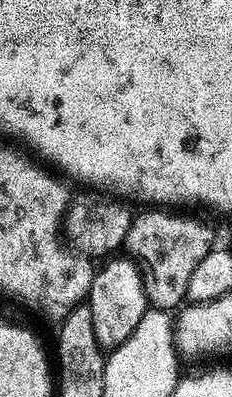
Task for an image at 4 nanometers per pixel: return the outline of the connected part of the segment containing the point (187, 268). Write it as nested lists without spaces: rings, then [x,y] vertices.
[[[146,210],[133,217],[124,245],[129,259],[138,265],[147,301],[158,310],[174,310],[186,300],[188,282],[196,266],[216,247],[214,232],[194,216],[177,216],[174,210]]]

